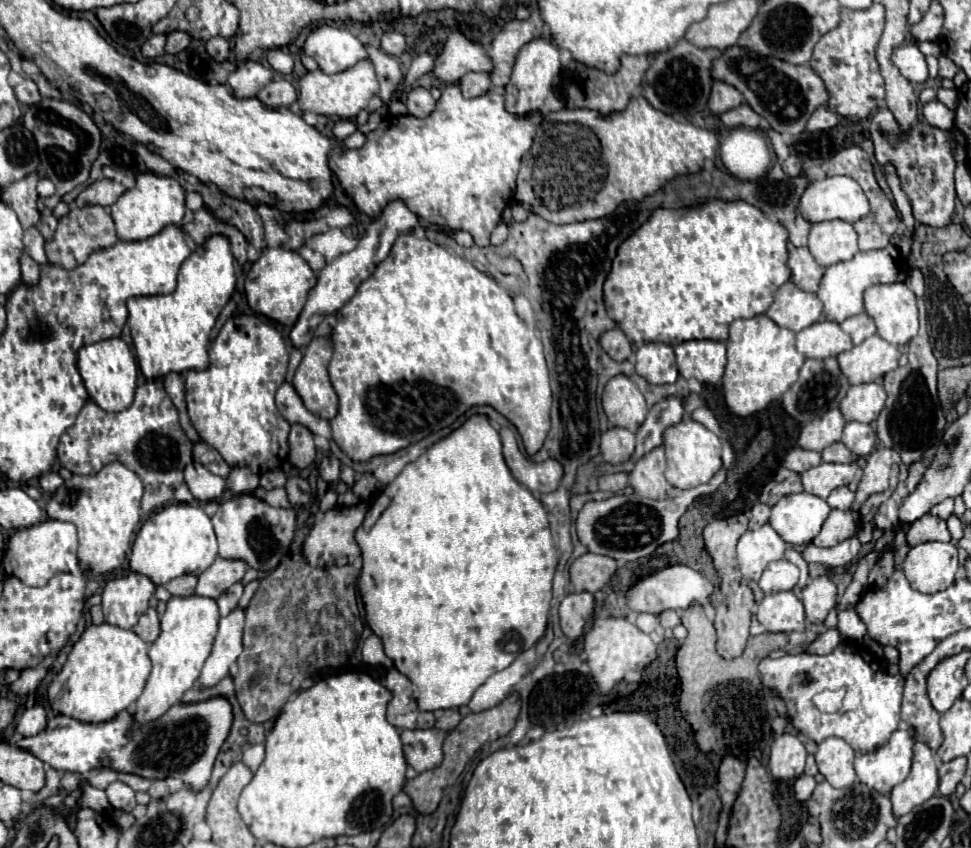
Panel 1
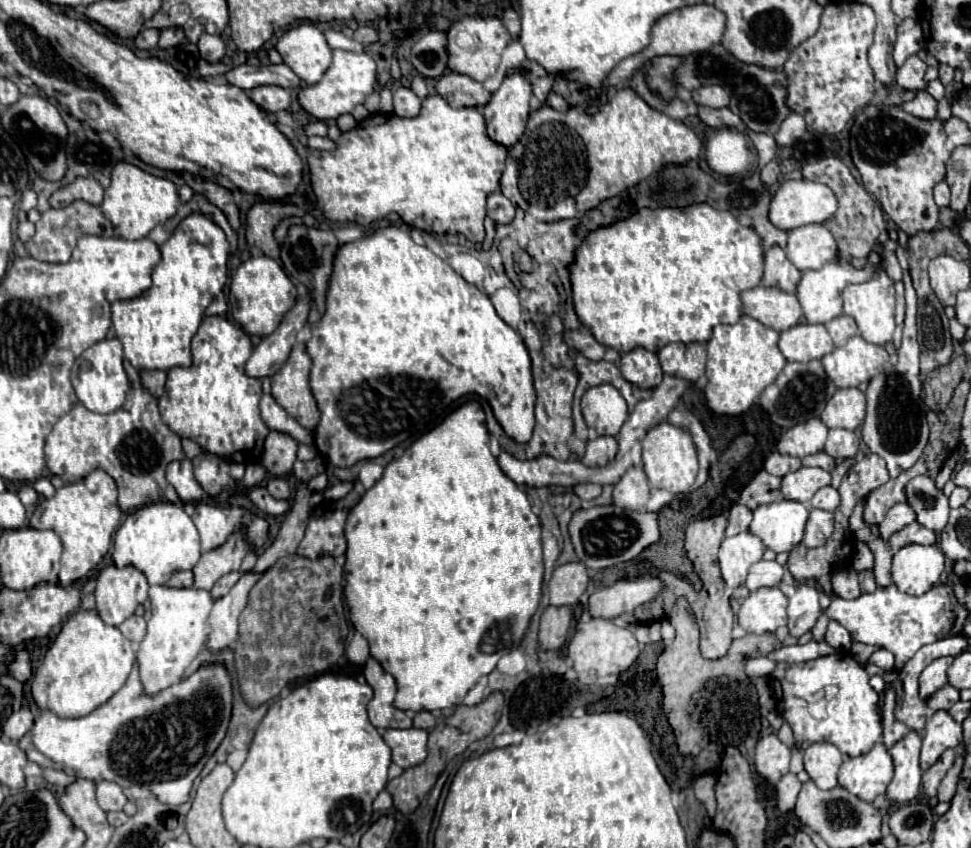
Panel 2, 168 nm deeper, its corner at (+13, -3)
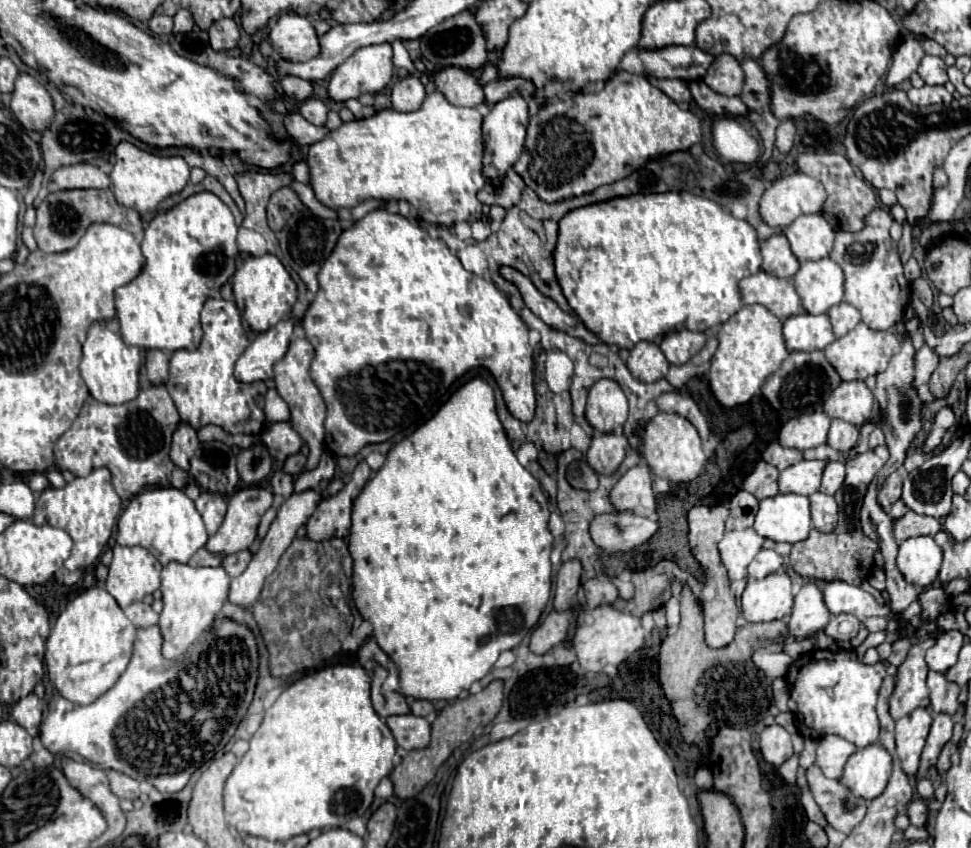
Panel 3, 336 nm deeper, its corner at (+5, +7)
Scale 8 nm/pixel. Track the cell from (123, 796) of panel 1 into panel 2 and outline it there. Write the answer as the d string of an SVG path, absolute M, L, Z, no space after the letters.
M99 781L97 783L97 803L103 811L121 811L127 803L127 797L123 795L123 789L117 783L111 781Z

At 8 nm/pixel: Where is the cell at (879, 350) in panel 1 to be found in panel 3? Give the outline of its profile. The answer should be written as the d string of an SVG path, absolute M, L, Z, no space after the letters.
M859 323L855 329L851 329L851 333L827 345L825 357L827 361L831 361L831 365L835 365L841 381L855 381L855 379L863 381L869 375L879 375L881 371L885 371L889 359L895 353L899 353L899 349L901 349L901 341L893 331L875 331L865 323Z

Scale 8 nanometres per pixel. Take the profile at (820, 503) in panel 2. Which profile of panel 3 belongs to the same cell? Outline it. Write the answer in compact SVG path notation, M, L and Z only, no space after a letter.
M829 461L823 471L821 491L827 495L835 495L835 491L843 485L845 479L845 463L843 461Z

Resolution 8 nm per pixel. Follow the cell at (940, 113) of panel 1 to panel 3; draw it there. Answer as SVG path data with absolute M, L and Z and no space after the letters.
M923 85L921 89L911 87L907 91L907 97L917 107L927 107L927 105L935 105L935 103L949 105L953 101L953 95L945 87L931 87L931 85Z

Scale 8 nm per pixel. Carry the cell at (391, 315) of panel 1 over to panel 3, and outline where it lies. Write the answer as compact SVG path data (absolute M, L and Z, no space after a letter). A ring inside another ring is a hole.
M385 209L369 211L363 219L355 221L349 229L345 229L341 233L341 239L337 241L335 249L331 251L331 257L327 257L327 261L323 263L323 269L319 269L319 293L315 293L313 303L309 305L309 309L305 311L305 315L301 319L305 337L309 339L309 343L315 349L315 357L311 361L311 377L327 403L325 445L333 455L351 457L351 455L359 453L359 449L363 449L369 443L383 443L383 441L395 437L397 433L401 433L405 427L411 429L413 425L429 419L441 407L437 403L441 403L445 399L445 389L455 379L459 379L465 371L469 371L473 367L487 367L493 373L493 377L505 397L507 409L511 411L513 417L517 417L519 421L533 419L535 389L533 389L533 349L529 345L529 329L521 321L521 317L513 311L513 307L509 305L505 295L491 281L487 281L483 277L477 277L477 283L471 283L471 281L473 281L473 275L463 269L461 261L449 251L449 247L441 239L431 239L429 233L425 233L421 227L409 223L399 213L387 213ZM383 363L399 363L399 365L379 367Z

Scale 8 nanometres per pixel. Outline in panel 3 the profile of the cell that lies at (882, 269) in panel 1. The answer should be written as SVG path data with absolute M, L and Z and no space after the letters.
M829 257L801 263L793 277L795 291L807 313L827 313L829 307L843 301L843 271Z

